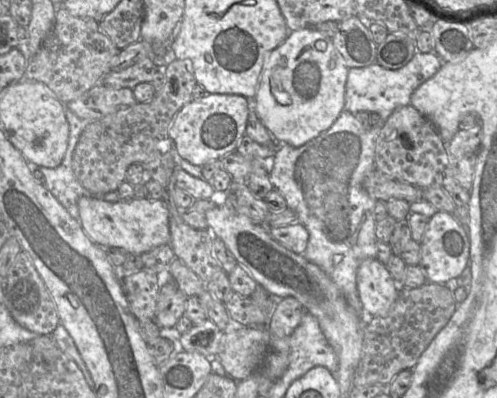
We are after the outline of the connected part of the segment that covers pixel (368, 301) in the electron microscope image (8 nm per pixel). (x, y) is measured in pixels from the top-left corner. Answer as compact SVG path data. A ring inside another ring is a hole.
M367 258L357 269L357 289L366 315L382 317L396 301L400 285L378 258Z

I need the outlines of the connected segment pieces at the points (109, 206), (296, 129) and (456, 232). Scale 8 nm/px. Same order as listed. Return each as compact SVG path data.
M87 193L78 200L79 221L86 235L97 245L121 248L129 257L140 257L152 249L170 244L169 212L161 200L131 199L109 202Z
M316 28L290 32L263 65L254 97L257 116L279 144L306 144L329 129L345 110L348 70L332 39Z
M437 211L430 217L420 242L420 265L425 269L427 281L438 284L456 284L458 276L469 262L469 236L466 227L452 214Z

